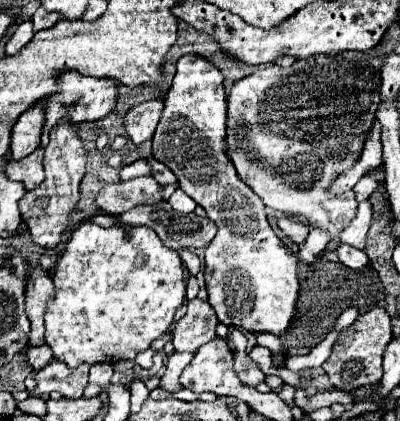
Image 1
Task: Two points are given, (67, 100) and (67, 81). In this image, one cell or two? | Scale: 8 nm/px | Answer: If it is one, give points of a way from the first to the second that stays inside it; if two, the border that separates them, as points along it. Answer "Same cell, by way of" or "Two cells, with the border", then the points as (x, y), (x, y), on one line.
Same cell, by way of (73, 91)

